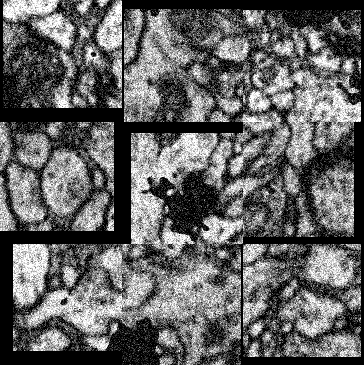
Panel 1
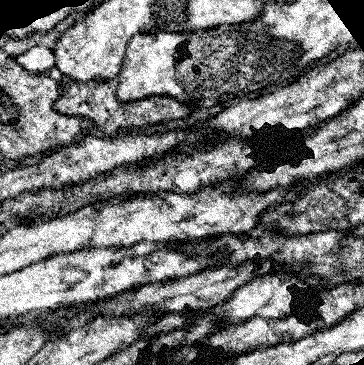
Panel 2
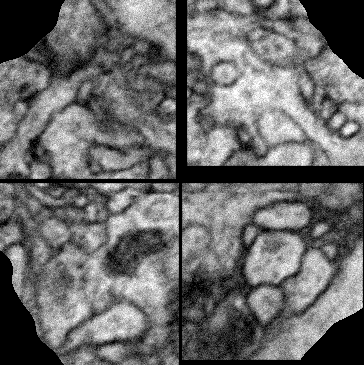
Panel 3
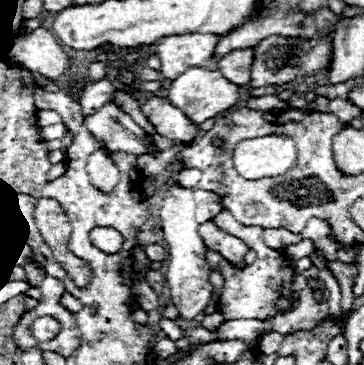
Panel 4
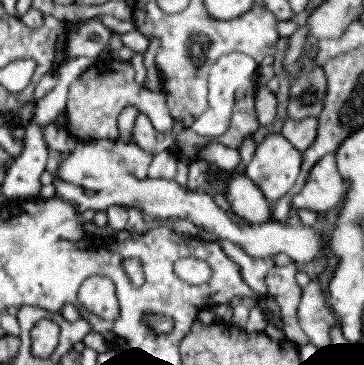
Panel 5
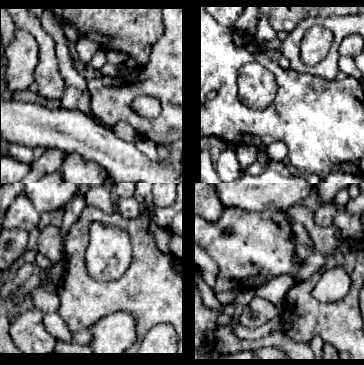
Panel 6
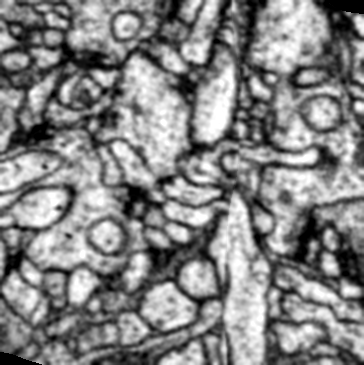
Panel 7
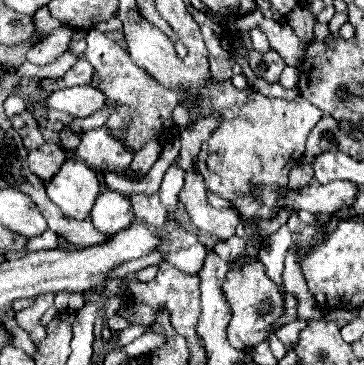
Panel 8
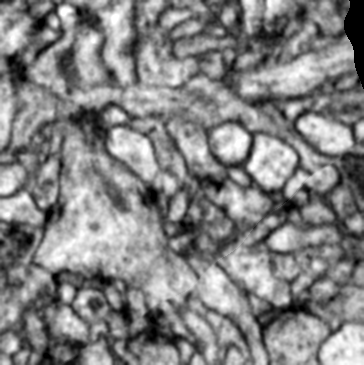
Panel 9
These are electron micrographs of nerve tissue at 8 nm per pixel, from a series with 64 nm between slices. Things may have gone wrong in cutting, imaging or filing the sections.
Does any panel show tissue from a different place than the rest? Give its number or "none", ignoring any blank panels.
2

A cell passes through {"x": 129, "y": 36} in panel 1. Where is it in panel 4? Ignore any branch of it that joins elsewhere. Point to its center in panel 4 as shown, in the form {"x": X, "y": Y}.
{"x": 354, "y": 151}

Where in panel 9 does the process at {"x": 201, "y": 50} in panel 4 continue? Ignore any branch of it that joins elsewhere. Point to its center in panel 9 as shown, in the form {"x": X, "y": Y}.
{"x": 331, "y": 138}

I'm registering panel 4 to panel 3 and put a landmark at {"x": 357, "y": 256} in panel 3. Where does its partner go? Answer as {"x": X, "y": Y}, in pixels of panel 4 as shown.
{"x": 136, "y": 40}

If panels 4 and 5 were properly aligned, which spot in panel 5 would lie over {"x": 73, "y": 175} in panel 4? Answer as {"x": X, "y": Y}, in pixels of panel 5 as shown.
{"x": 198, "y": 299}

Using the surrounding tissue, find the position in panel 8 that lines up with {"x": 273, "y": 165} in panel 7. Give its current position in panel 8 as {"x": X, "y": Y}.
{"x": 201, "y": 270}

